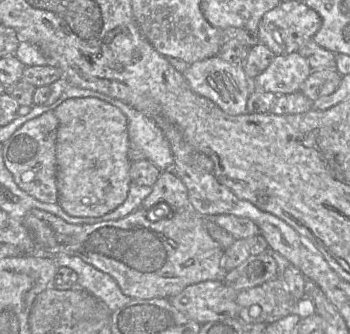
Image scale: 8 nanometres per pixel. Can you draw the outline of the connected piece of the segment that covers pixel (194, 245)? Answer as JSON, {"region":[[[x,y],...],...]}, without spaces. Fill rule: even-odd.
{"region":[[[158,202],[150,210],[139,208],[124,218],[94,224],[71,224],[40,209],[29,210],[23,222],[33,236],[38,251],[45,255],[66,254],[81,258],[96,269],[109,274],[123,294],[131,299],[170,298],[189,285],[224,278],[222,258],[224,250],[209,235],[204,217],[191,208],[176,209]]]}

